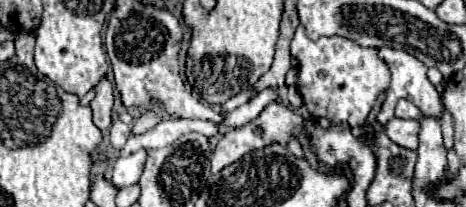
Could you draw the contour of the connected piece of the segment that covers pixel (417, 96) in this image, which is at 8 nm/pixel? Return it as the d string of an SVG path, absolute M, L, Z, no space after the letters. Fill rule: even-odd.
M380 48L378 56L388 64L392 74L392 92L396 98L414 102L422 116L442 118L442 100L438 90L426 78L426 66L404 50Z

